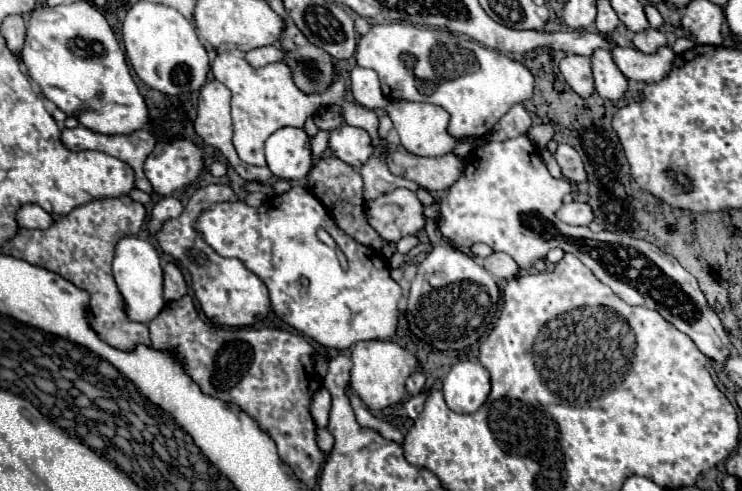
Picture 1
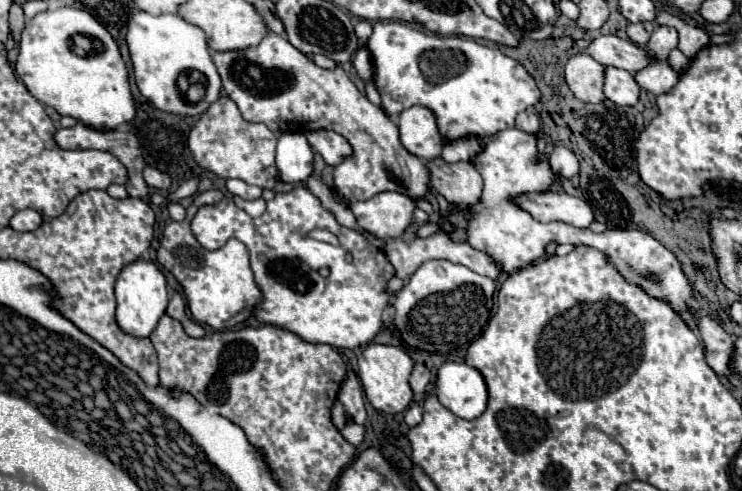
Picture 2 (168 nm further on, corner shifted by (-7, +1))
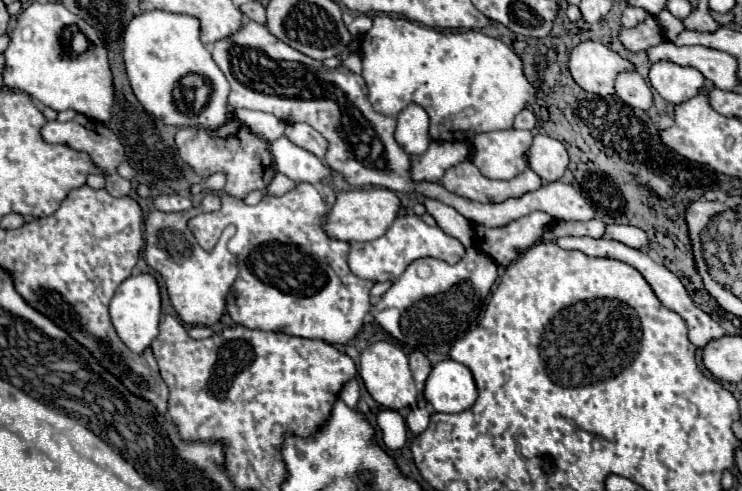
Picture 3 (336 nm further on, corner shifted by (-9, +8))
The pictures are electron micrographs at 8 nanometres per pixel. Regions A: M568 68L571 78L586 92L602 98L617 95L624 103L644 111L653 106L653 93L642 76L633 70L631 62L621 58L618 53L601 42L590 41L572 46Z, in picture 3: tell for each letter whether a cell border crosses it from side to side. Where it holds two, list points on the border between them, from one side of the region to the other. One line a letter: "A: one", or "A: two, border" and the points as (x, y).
A: two, border (633, 70), (623, 70), (615, 78), (615, 94)

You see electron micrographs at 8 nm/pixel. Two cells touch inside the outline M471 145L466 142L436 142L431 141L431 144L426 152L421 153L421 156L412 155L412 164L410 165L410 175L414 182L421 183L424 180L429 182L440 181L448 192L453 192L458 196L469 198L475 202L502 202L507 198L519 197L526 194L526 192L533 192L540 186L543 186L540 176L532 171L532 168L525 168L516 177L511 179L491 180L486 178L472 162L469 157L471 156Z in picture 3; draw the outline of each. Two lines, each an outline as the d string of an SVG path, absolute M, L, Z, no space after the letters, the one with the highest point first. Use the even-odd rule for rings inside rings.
M431 141L428 150L421 156L412 155L410 175L417 183L440 181L447 168L469 160L471 153L471 145L466 142Z
M469 159L447 168L440 183L448 192L475 202L488 203L523 196L526 192L533 192L543 186L544 182L529 167L511 179L491 180L486 178Z

